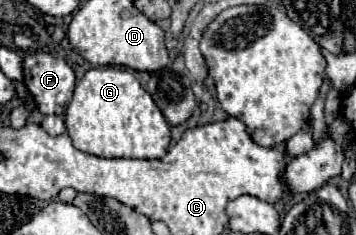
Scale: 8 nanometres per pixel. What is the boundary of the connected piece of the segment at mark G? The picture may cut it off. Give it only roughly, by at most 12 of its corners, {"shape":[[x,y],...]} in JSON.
{"shape":[[91,69],[65,127],[79,151],[159,159],[171,133],[125,69]]}

